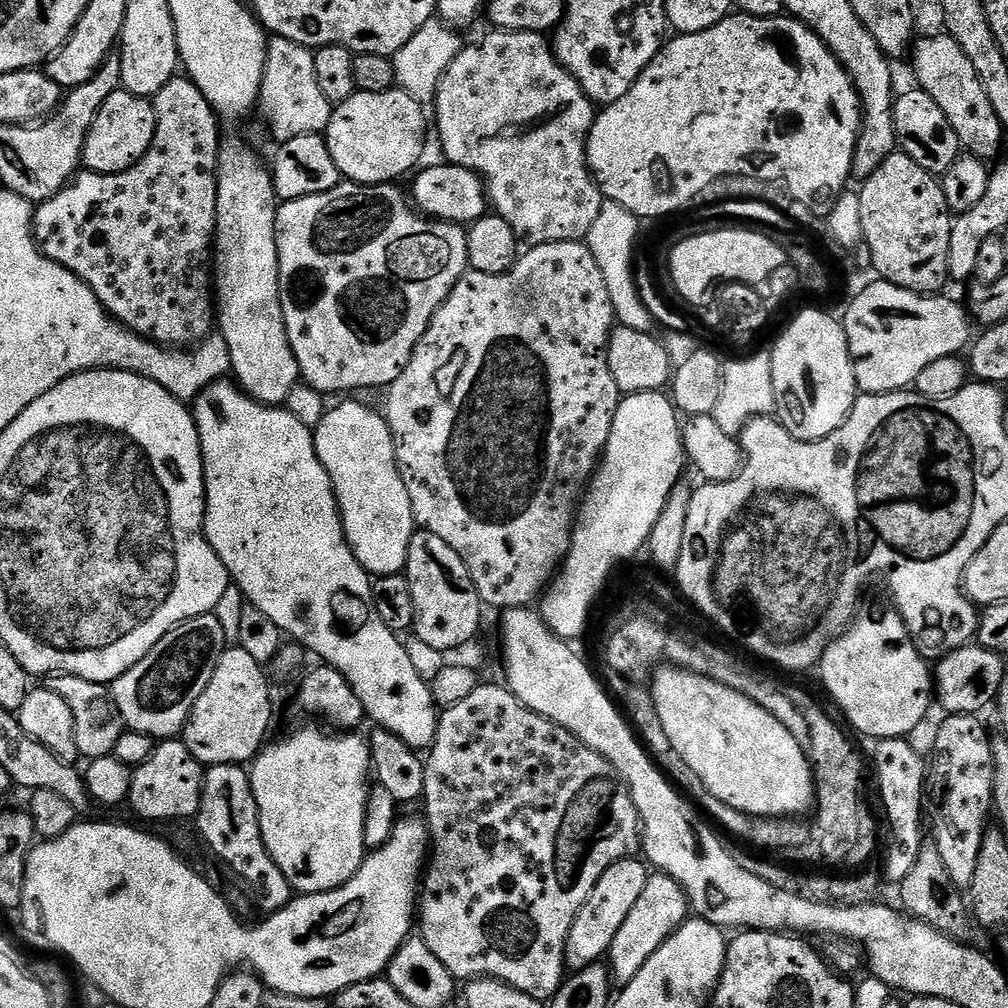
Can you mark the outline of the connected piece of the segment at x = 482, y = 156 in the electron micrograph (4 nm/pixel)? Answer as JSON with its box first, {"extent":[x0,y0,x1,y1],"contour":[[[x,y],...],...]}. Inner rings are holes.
{"extent":[434,31,606,245],"contour":[[[489,31],[489,36],[481,44],[461,47],[460,53],[450,62],[446,74],[436,87],[434,105],[436,104],[436,128],[440,131],[440,144],[444,147],[443,159],[450,164],[457,164],[466,170],[475,172],[484,182],[484,190],[488,194],[491,211],[510,222],[510,230],[514,230],[517,241],[525,245],[549,244],[550,242],[566,242],[567,240],[583,241],[588,235],[590,226],[594,226],[594,218],[598,218],[606,201],[600,194],[600,188],[593,180],[584,159],[584,144],[588,140],[588,131],[592,128],[598,112],[592,99],[580,89],[580,83],[556,61],[549,41],[539,32],[502,32]]]}

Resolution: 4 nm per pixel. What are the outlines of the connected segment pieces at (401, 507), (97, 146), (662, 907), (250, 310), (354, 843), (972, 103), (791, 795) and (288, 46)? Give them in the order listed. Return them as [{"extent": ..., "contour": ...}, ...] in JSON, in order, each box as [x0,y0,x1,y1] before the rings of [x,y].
[{"extent":[314,398,418,577],"contour":[[[356,398],[345,400],[348,401],[337,408],[329,407],[322,422],[314,429],[316,453],[326,474],[330,474],[332,493],[336,496],[336,507],[340,509],[340,521],[344,524],[344,536],[364,571],[373,577],[399,576],[408,561],[410,538],[418,531],[418,525],[410,506],[410,494],[406,494],[406,486],[396,465],[396,447],[388,422],[377,409],[375,412],[359,404]]]},{"extent":[82,91,156,176],"contour":[[[126,91],[115,92],[102,102],[102,110],[94,118],[84,139],[82,164],[89,172],[113,176],[115,172],[129,172],[150,150],[156,133],[156,105],[151,99]]]},{"extent":[606,874,690,986],"contour":[[[663,874],[649,875],[646,882],[646,890],[642,890],[642,895],[638,897],[638,902],[634,910],[630,910],[626,922],[622,922],[622,927],[614,937],[614,942],[610,946],[606,957],[607,967],[610,969],[611,983],[616,986],[623,986],[646,966],[650,954],[666,942],[689,919],[690,909],[688,907],[688,896],[669,876]]]},{"extent":[214,139,300,406],"contour":[[[225,139],[220,146],[216,185],[218,206],[214,237],[214,316],[218,321],[218,334],[230,352],[231,375],[235,383],[259,404],[280,406],[287,401],[290,390],[300,380],[300,371],[290,346],[290,338],[286,334],[280,301],[280,271],[276,249],[278,197],[272,185],[272,173],[246,141]]]},{"extent":[250,728,372,894],"contour":[[[300,728],[293,736],[284,736],[281,740],[276,741],[273,739],[271,742],[265,743],[250,764],[252,793],[258,806],[260,829],[262,830],[262,838],[266,842],[266,850],[274,858],[278,870],[282,870],[282,874],[286,874],[286,878],[293,890],[300,894],[329,892],[335,888],[341,888],[346,881],[354,878],[354,874],[360,869],[360,863],[364,861],[366,855],[364,847],[364,814],[370,791],[370,773],[372,772],[372,755],[368,749],[368,742],[363,735],[361,737],[356,736],[360,734],[337,734],[332,730],[327,731],[323,732],[320,728]]]},{"extent":[910,34,1006,162],"contour":[[[946,34],[939,35],[928,36],[925,40],[917,39],[911,45],[910,61],[912,72],[920,83],[917,84],[919,91],[930,94],[930,98],[938,102],[942,114],[946,114],[946,122],[954,126],[954,134],[958,134],[960,147],[967,155],[985,162],[991,161],[991,156],[1000,152],[1006,130],[998,122],[994,106],[990,106],[990,101],[986,99],[986,90],[982,90],[982,82],[978,82],[970,58],[962,54],[962,46],[958,46],[958,42]]]},{"extent":[650,666,816,818],"contour":[[[660,666],[655,669],[654,675],[651,677],[652,696],[650,692],[650,702],[656,707],[655,719],[660,722],[662,730],[665,732],[666,738],[669,740],[669,746],[676,751],[687,766],[701,780],[702,789],[709,797],[720,800],[726,806],[732,807],[734,810],[743,812],[746,815],[756,817],[775,817],[775,818],[800,818],[803,812],[813,807],[814,797],[816,795],[816,785],[812,778],[813,765],[810,763],[810,757],[805,749],[794,738],[794,734],[790,734],[790,730],[786,730],[786,726],[782,726],[782,722],[778,722],[778,718],[774,718],[774,714],[770,714],[766,710],[762,710],[762,706],[757,704],[743,692],[731,687],[719,680],[709,680],[697,673],[689,672],[686,668],[675,666]]]},{"extent":[258,36,333,142],"contour":[[[272,36],[266,44],[266,66],[260,83],[260,98],[258,101],[258,112],[264,115],[268,128],[276,142],[283,142],[290,138],[302,138],[302,134],[314,134],[319,136],[327,133],[332,117],[333,105],[322,94],[318,86],[318,76],[314,74],[315,51],[298,42],[290,42],[290,38]]]}]

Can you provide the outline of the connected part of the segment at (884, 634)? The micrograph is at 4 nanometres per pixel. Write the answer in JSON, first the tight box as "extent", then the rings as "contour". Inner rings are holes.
{"extent":[818,612,934,740],"contour":[[[868,612],[857,615],[841,636],[829,644],[818,665],[824,688],[844,711],[844,716],[864,736],[876,740],[908,738],[924,720],[928,707],[934,704],[934,672],[929,661],[918,654],[899,612]]]}

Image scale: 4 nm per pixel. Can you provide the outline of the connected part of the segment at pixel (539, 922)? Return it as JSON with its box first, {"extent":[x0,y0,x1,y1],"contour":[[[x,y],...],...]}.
{"extent":[418,683,642,1001],"contour":[[[481,683],[474,694],[469,694],[464,701],[439,713],[434,742],[426,752],[424,773],[426,786],[422,797],[422,816],[428,826],[430,859],[422,876],[422,891],[418,896],[419,935],[423,937],[431,953],[457,981],[467,982],[481,978],[501,980],[503,984],[509,984],[536,1000],[551,1001],[566,979],[564,951],[570,926],[578,910],[582,910],[590,890],[594,890],[594,882],[598,882],[598,878],[602,878],[602,874],[606,874],[606,870],[614,866],[614,862],[635,857],[642,848],[640,815],[624,781],[620,779],[611,762],[602,758],[602,754],[590,750],[590,746],[586,746],[562,726],[550,722],[550,718],[530,710],[503,683]]]}

